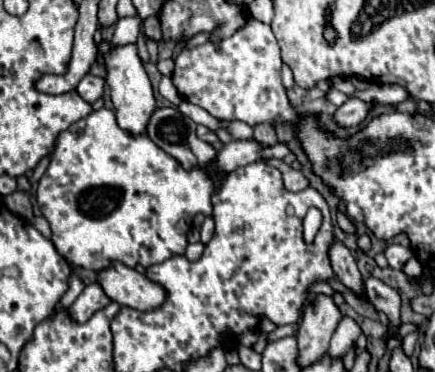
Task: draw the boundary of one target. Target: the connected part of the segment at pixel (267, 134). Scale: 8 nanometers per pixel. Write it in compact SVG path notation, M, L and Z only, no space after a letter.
M259 124L259 126L255 128L255 140L257 140L261 146L265 146L265 148L275 146L275 144L277 144L277 138L275 138L273 126L269 126L269 124Z

